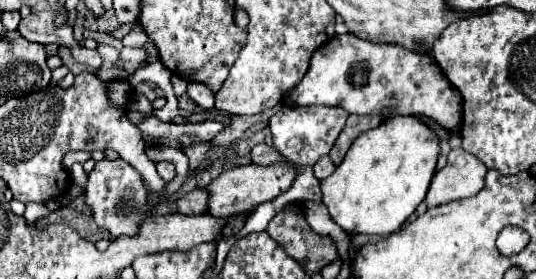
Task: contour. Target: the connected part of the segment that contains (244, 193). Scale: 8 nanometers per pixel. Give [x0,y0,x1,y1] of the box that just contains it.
[206,161,296,219]

